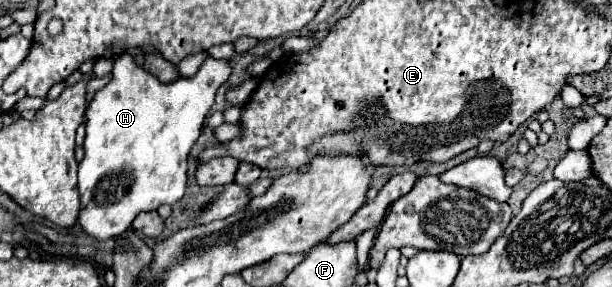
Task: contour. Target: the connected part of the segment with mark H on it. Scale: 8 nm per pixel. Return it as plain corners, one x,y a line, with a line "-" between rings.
131,54
115,60
113,80
95,94
85,112
85,156
79,162
79,224
89,236
97,240
117,238
139,212
181,200
187,182
189,150
201,134
217,88
229,74
229,62
209,58
193,78
161,84
139,68

